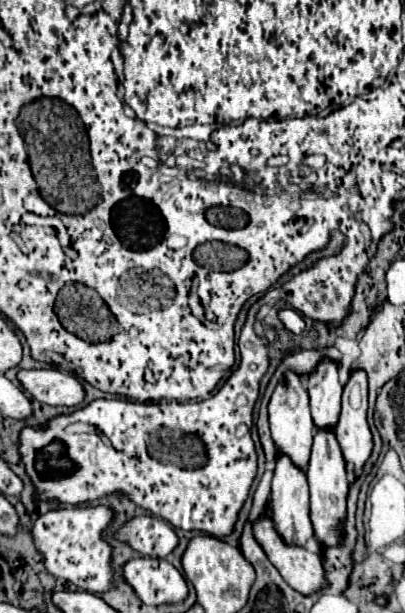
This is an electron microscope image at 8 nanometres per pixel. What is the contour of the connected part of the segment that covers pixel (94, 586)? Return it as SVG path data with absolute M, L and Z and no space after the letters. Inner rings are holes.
M69 506L61 510L49 510L33 524L37 550L45 556L45 568L49 574L63 578L85 592L103 594L113 588L111 552L113 546L103 538L103 532L115 518L111 506Z

